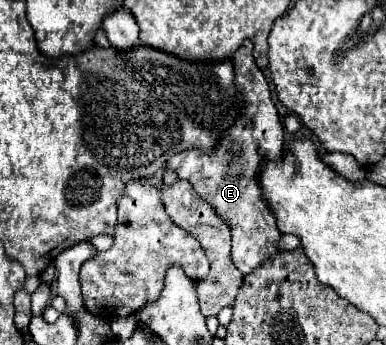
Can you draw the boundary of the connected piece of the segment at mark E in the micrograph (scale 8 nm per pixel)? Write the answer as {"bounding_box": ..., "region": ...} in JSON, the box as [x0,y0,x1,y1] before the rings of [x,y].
{"bounding_box":[167,40,285,274],"region":[[[245,40],[241,48],[233,54],[233,70],[237,82],[235,86],[243,94],[245,106],[239,110],[227,134],[221,136],[213,152],[205,152],[201,148],[187,148],[175,154],[167,166],[173,168],[181,180],[187,180],[197,196],[213,206],[217,216],[231,228],[231,260],[243,274],[249,274],[257,268],[257,264],[263,264],[267,258],[279,252],[277,242],[281,238],[281,232],[277,228],[273,212],[269,210],[267,200],[263,198],[257,178],[261,166],[267,160],[281,158],[285,130],[271,100],[269,82],[255,64],[251,40]]]}

